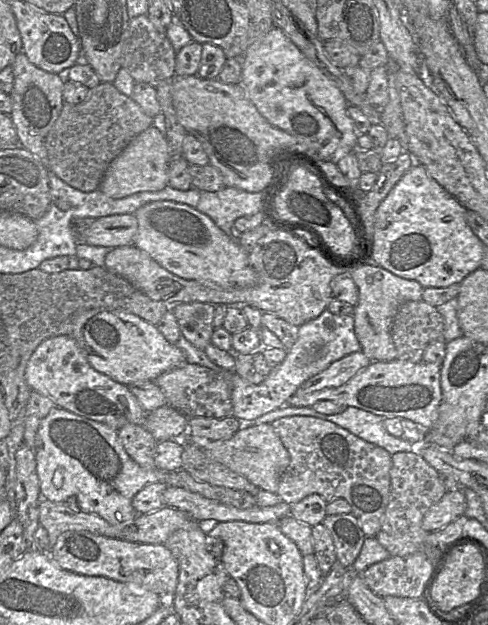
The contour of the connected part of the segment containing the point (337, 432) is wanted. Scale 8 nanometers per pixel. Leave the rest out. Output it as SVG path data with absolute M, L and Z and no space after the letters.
M311 416L281 417L271 426L290 456L276 495L289 505L311 494L320 495L327 503L342 498L350 505L365 536L375 537L389 501L392 455L333 422Z

